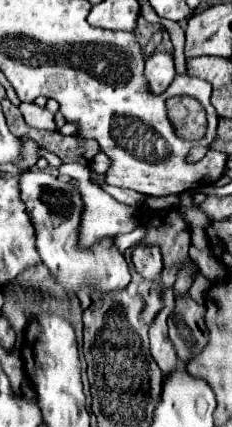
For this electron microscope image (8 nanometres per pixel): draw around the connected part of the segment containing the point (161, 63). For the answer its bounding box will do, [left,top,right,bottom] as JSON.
[145,53,175,95]

